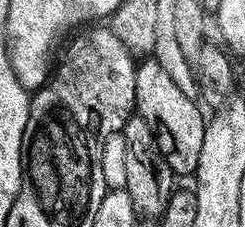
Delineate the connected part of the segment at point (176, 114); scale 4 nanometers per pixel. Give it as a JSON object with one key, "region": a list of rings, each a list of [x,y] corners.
{"region":[[[147,58],[135,70],[135,107],[155,131],[155,141],[169,166],[177,174],[194,173],[201,158],[201,142],[205,138],[205,116],[190,100],[188,89],[177,86],[159,61]]]}

